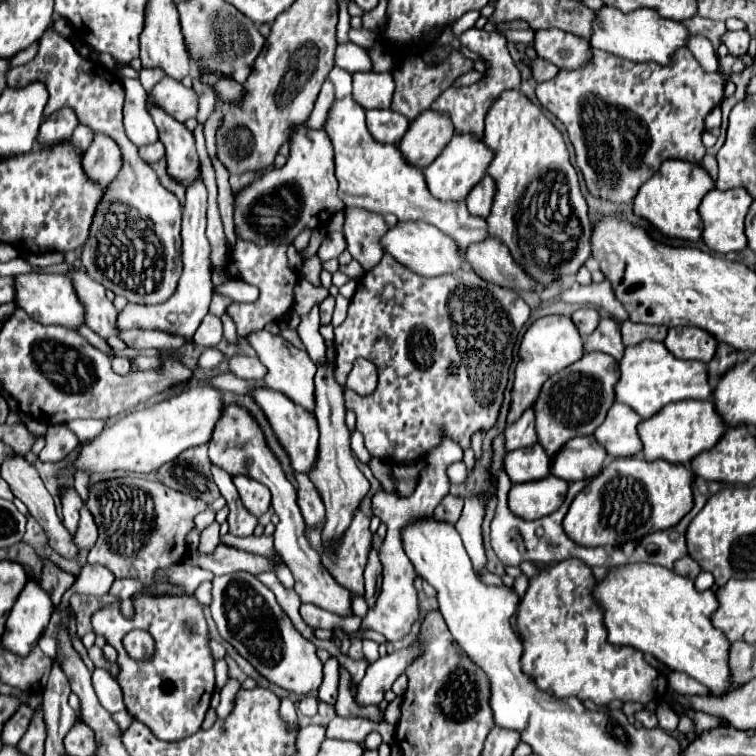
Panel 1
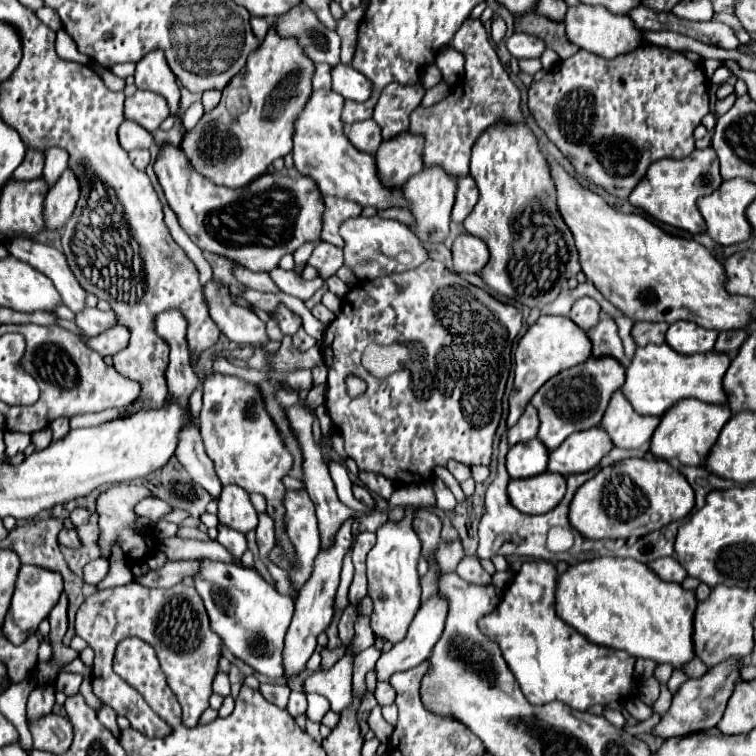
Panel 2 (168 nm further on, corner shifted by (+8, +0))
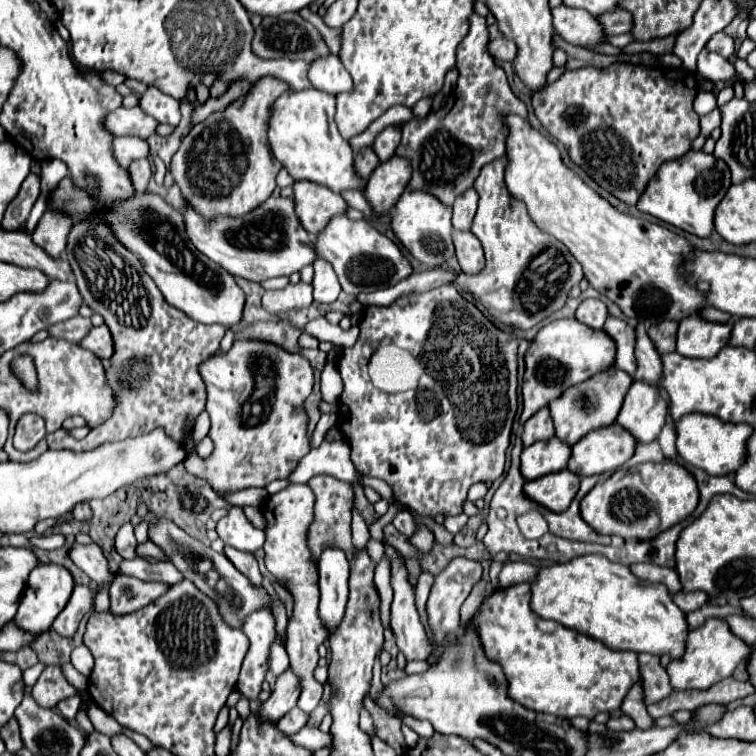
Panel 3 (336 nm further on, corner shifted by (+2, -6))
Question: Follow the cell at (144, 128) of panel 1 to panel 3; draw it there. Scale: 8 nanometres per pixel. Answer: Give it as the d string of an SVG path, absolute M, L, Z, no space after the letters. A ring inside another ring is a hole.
M123 136L123 138L115 138L113 146L111 146L113 158L121 168L127 168L131 162L139 160L139 158L147 158L149 156L149 146L145 140L139 140L137 136Z

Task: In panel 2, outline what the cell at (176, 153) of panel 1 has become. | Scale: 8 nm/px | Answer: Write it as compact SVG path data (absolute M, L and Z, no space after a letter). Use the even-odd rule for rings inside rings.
M169 142L161 144L159 156L157 156L153 168L155 168L155 174L159 178L159 184L165 192L169 206L179 216L179 224L183 226L183 230L189 234L189 238L201 250L209 250L209 252L227 256L229 260L239 262L253 272L269 272L269 270L277 268L279 260L287 252L295 252L303 242L307 242L307 240L319 242L317 236L321 234L325 204L323 204L323 194L313 178L307 178L301 174L297 174L297 178L295 178L287 172L275 172L275 174L259 176L245 188L225 188L225 186L217 186L211 180L207 180L205 176L201 176L191 166L187 156L181 152L183 150L179 146L173 146Z

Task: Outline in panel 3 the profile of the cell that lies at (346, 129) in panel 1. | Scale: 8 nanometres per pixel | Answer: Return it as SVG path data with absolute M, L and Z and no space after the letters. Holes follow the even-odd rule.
M305 88L299 92L293 92L293 90L283 92L271 106L271 116L269 116L269 126L267 126L267 138L269 138L271 152L283 164L283 168L293 176L293 180L317 182L321 186L331 188L333 192L353 190L353 188L363 190L365 180L359 180L359 176L351 172L353 150L349 148L349 142L341 138L333 116L335 116L335 98L331 94L323 94L315 88Z

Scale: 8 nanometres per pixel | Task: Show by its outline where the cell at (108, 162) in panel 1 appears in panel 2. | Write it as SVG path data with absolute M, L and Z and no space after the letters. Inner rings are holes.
M67 168L61 178L51 186L45 200L45 222L49 230L61 230L63 224L75 210L75 204L81 196L79 178L71 168Z

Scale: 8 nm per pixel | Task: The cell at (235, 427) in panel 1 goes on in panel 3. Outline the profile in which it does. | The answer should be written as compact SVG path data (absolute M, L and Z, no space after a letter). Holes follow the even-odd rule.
M235 340L229 352L215 352L199 366L199 374L207 386L207 414L211 418L209 438L215 444L213 456L201 460L199 456L185 460L189 474L207 480L217 492L241 490L249 486L267 486L271 480L287 478L297 466L299 458L309 452L305 400L313 390L315 376L309 360L301 352L287 352L273 342L263 340Z

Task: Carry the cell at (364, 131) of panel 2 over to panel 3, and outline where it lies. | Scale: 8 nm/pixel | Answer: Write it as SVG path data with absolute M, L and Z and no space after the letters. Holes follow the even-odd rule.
M363 148L363 150L355 156L355 164L353 164L353 168L355 168L355 174L357 174L359 178L367 180L367 178L371 176L371 172L375 170L377 164L379 164L379 160L377 160L373 148Z

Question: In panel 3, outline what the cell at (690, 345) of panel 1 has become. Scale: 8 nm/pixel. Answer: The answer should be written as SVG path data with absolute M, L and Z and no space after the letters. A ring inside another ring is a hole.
M687 316L679 324L677 352L687 358L713 358L729 344L733 326L729 322L709 322L699 316Z

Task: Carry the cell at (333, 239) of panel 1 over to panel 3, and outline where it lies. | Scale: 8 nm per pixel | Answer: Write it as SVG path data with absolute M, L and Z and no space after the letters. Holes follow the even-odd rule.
M315 260L313 264L315 276L313 276L313 288L315 288L315 302L319 304L331 304L337 300L341 288L337 282L337 276L325 260Z

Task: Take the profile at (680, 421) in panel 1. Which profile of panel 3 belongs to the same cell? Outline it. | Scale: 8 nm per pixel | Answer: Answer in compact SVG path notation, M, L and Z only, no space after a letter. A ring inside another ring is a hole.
M687 414L677 422L677 450L687 464L705 470L711 476L727 476L735 474L747 460L747 440L751 434L753 428L747 424L731 424L715 416Z

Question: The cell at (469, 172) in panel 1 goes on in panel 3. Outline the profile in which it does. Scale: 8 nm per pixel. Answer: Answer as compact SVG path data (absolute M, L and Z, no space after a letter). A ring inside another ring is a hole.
M407 188L401 194L391 210L391 230L409 254L429 268L441 266L455 254L451 242L451 208L443 208L443 204L439 204L435 196L427 196L427 192L411 192Z

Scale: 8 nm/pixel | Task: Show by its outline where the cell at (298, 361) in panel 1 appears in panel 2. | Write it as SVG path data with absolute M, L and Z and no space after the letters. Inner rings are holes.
M211 280L207 286L203 286L203 290L209 302L211 318L217 322L217 326L229 340L237 344L259 344L259 346L269 342L265 322L249 308L235 306L229 290L221 282Z

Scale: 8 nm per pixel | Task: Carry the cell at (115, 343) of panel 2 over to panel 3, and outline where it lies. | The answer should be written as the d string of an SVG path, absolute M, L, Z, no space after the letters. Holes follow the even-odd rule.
M103 324L103 326L95 326L87 332L87 336L79 342L81 348L93 352L95 356L99 356L101 360L109 358L111 352L113 352L113 344L111 344L111 332L109 328Z

